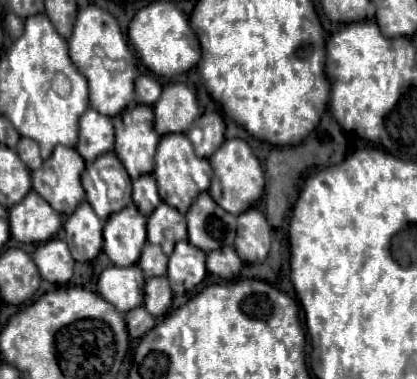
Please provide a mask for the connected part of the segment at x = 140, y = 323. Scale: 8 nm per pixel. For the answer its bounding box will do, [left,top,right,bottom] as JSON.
[125,307,155,339]

